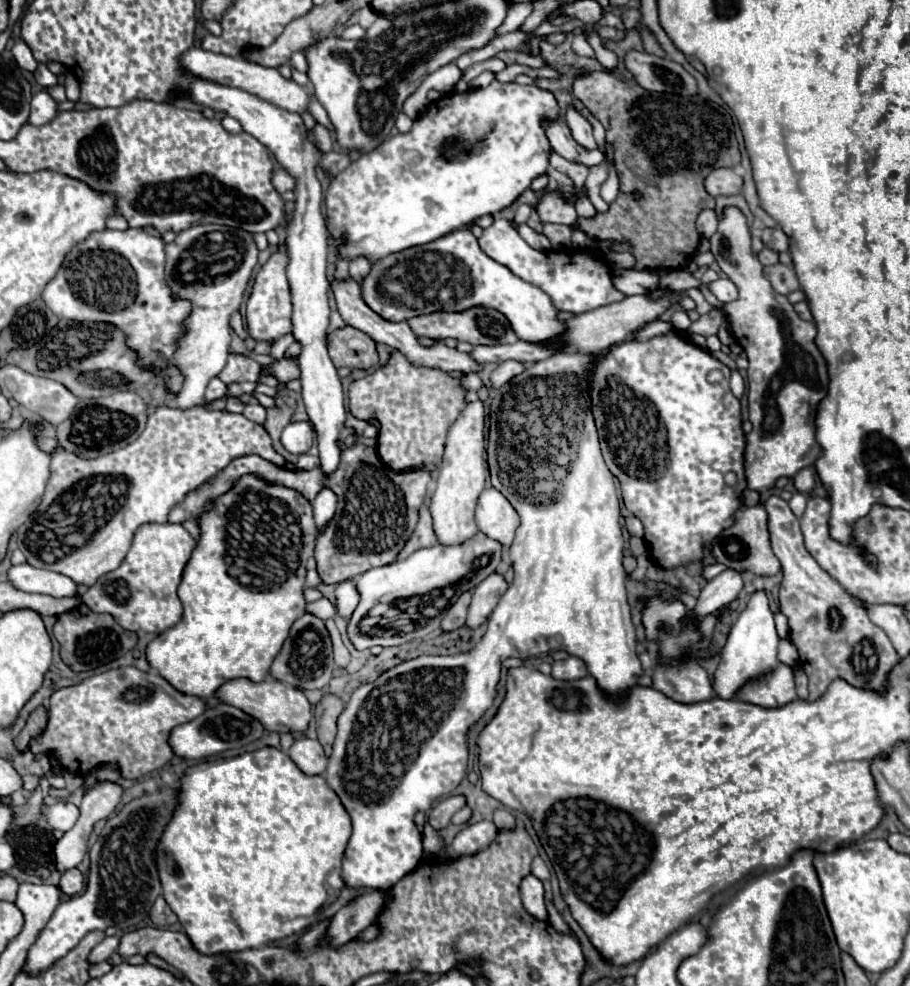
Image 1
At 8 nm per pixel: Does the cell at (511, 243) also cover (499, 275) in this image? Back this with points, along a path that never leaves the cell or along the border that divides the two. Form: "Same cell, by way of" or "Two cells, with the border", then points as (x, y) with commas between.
Two cells, with the border (478, 240), (480, 249), (488, 257), (497, 261), (500, 265), (505, 265), (514, 275), (521, 277), (524, 281), (540, 287), (550, 297)

